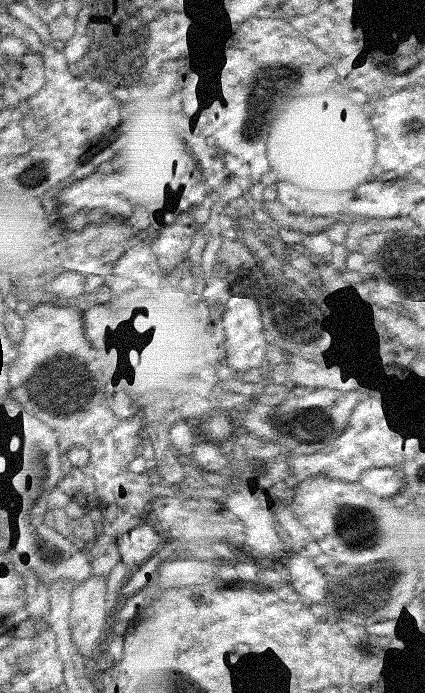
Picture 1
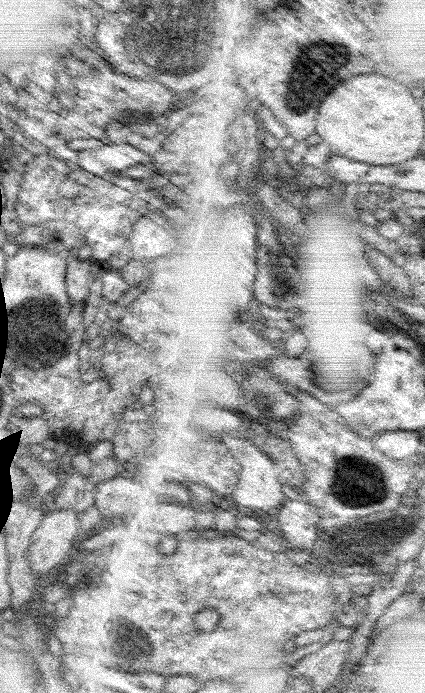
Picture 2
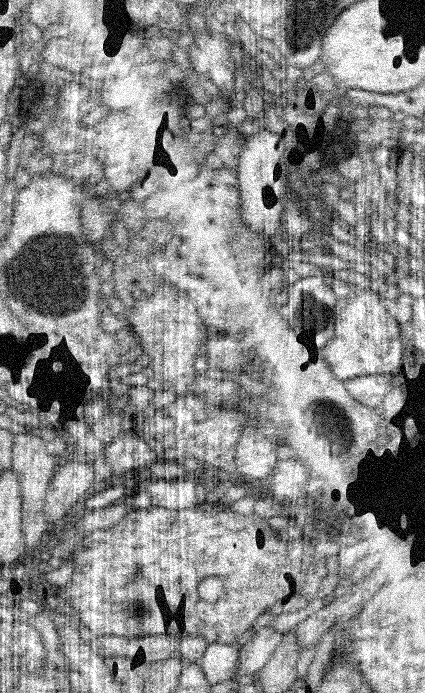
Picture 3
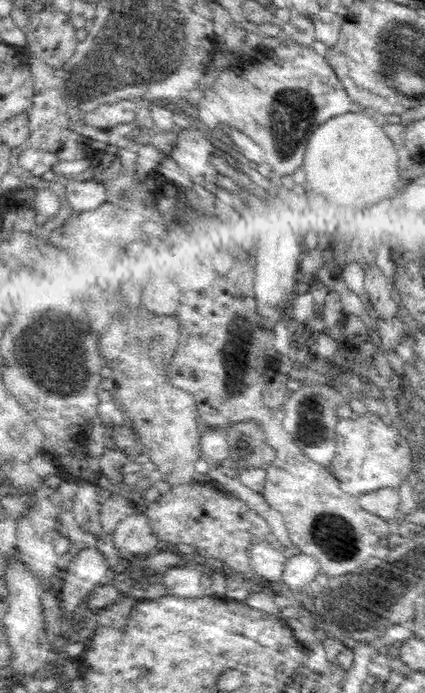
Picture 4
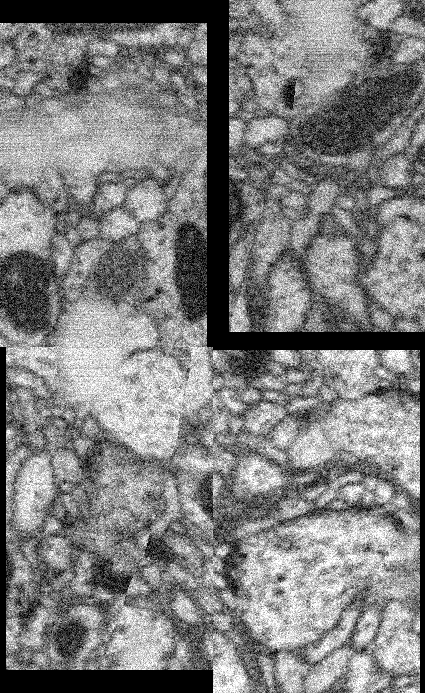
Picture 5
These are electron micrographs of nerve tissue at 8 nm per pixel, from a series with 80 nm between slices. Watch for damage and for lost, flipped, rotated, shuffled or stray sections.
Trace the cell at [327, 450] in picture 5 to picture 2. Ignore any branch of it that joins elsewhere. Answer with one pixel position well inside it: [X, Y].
[121, 497]

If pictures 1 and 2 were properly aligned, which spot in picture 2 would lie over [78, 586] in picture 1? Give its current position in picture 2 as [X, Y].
[38, 524]

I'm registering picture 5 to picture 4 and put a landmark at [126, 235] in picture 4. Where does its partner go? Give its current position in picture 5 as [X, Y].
[111, 168]

